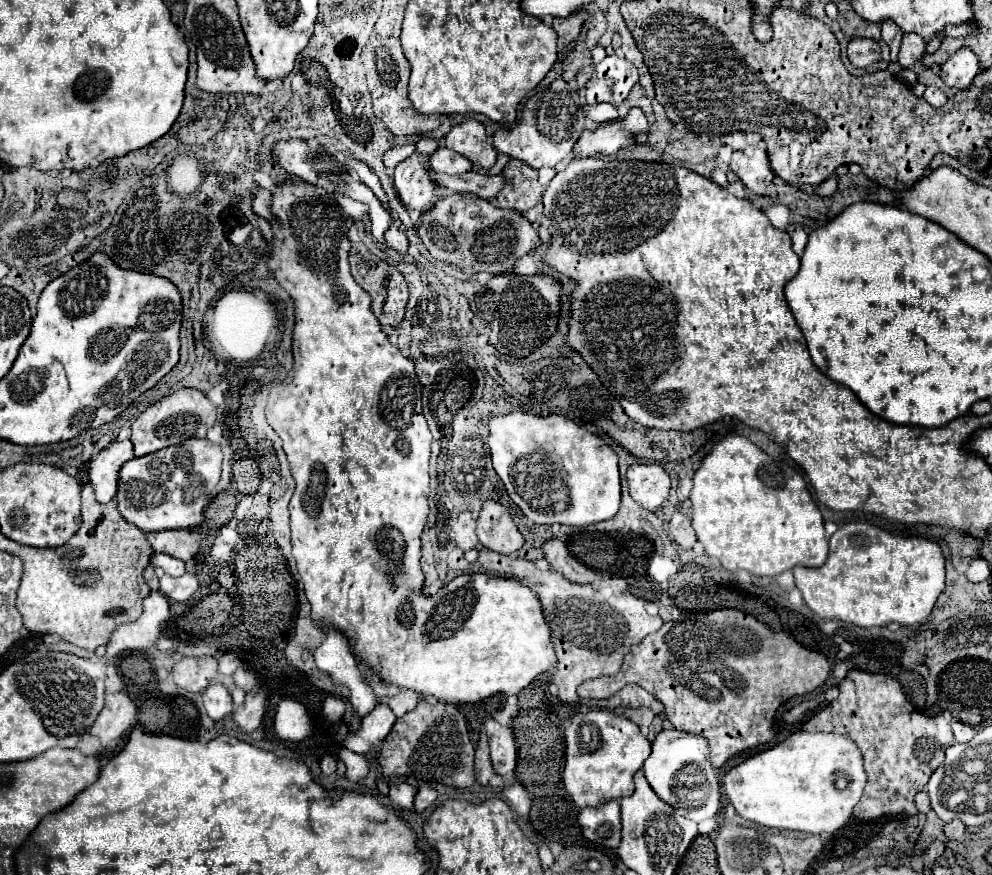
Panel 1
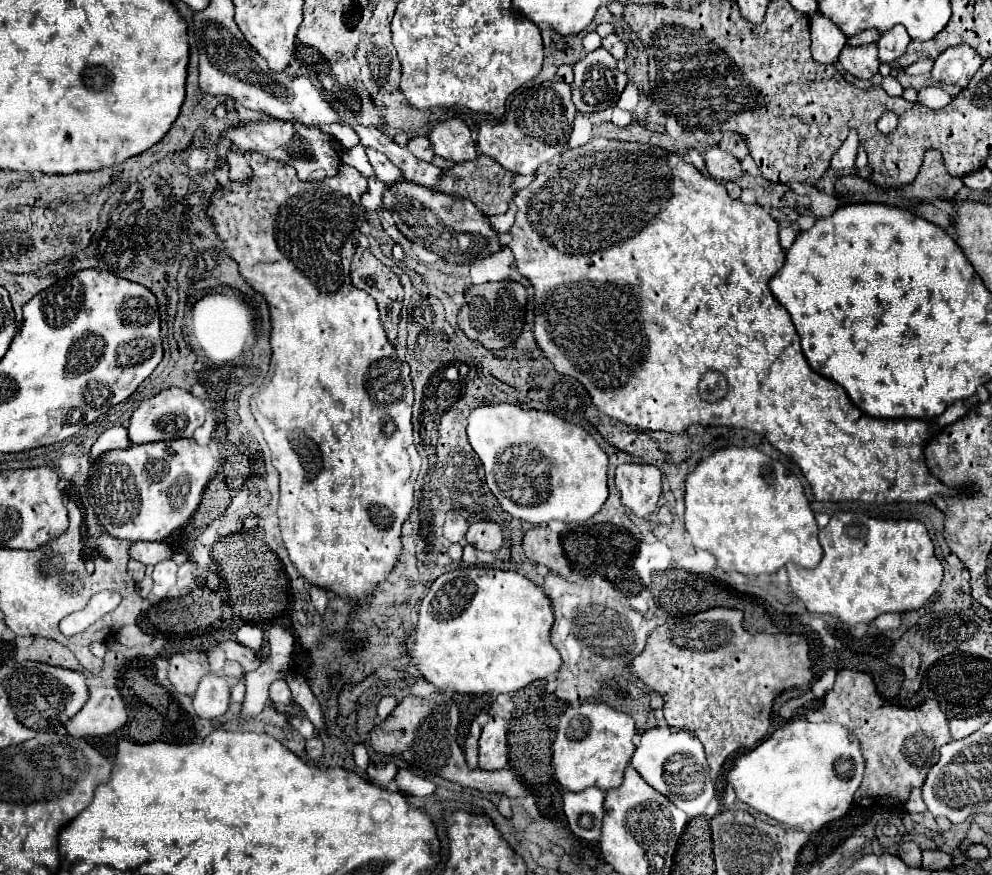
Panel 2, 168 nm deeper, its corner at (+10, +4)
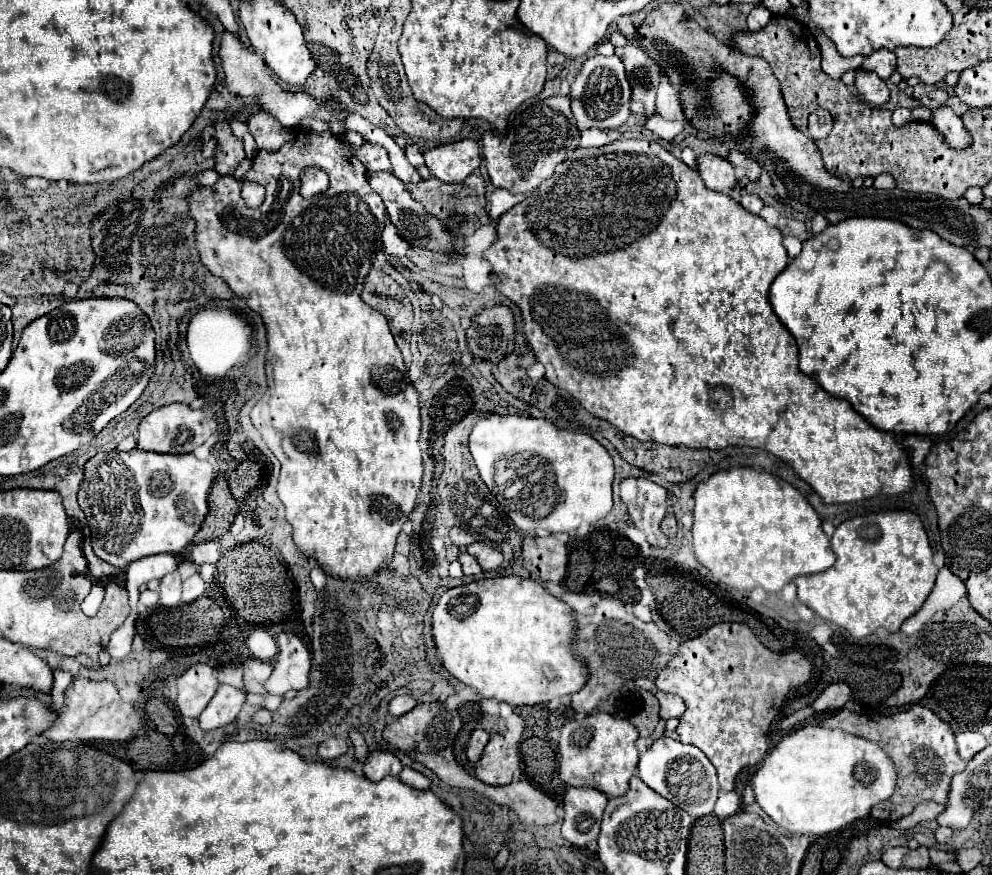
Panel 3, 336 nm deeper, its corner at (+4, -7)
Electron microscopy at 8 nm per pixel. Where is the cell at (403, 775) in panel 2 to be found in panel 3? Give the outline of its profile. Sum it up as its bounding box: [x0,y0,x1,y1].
[398,767,430,791]

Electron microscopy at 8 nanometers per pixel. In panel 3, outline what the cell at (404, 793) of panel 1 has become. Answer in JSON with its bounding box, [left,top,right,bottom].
[364,751,402,781]

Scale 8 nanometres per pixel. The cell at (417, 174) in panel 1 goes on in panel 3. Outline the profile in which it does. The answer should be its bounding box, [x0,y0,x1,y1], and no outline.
[354,145,392,171]

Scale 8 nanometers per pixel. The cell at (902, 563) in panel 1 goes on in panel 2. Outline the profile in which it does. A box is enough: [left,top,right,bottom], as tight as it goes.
[786,512,942,626]

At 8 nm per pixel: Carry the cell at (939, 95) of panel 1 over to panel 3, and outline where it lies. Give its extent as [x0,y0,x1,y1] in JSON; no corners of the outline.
[932,105,972,149]

